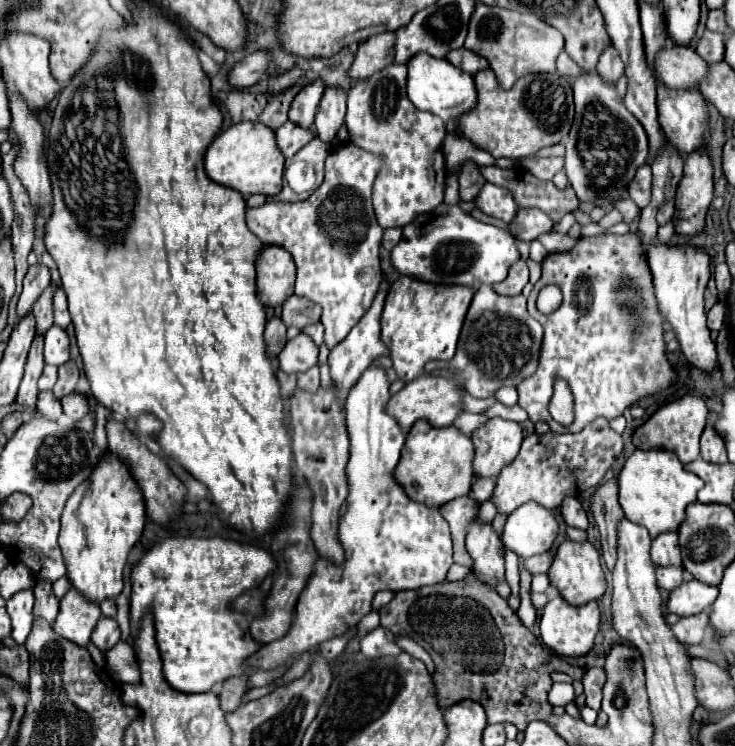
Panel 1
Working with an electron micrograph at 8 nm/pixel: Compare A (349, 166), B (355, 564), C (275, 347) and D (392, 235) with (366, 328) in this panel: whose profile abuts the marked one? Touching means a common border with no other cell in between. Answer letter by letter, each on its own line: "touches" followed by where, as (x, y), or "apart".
A: touches (362, 316)
B: touches (355, 383)
C: apart
D: apart

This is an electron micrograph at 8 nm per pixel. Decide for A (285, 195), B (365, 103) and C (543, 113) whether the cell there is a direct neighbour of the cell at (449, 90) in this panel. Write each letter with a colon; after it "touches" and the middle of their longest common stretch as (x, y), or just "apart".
A: apart
B: touches (417, 107)
C: touches (476, 102)

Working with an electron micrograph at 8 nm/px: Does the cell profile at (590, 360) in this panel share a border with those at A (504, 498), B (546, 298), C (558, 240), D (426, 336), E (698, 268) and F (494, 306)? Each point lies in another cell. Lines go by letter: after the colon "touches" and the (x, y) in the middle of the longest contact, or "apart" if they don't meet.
A: touches (582, 428)
B: touches (557, 307)
C: touches (565, 251)
D: apart
E: touches (653, 291)
F: touches (541, 340)

